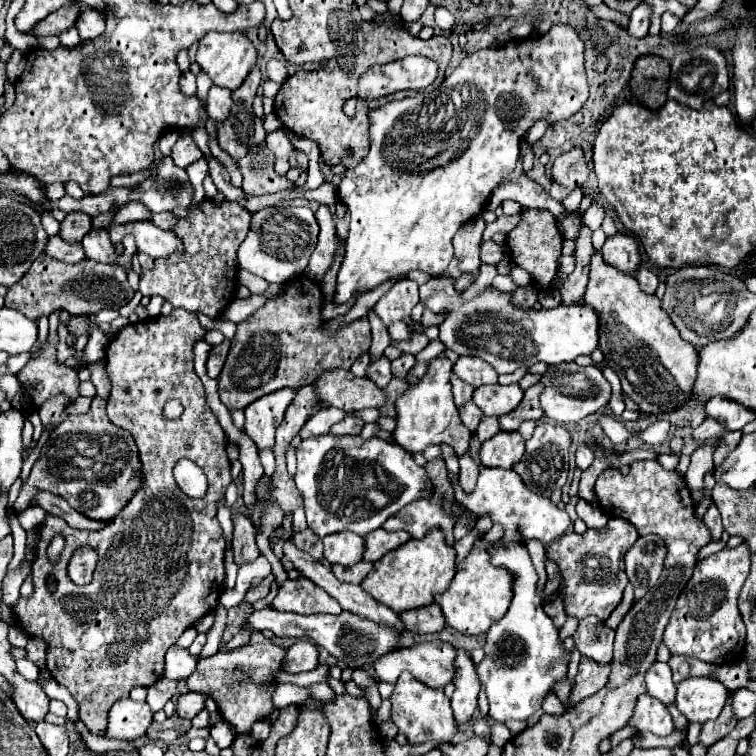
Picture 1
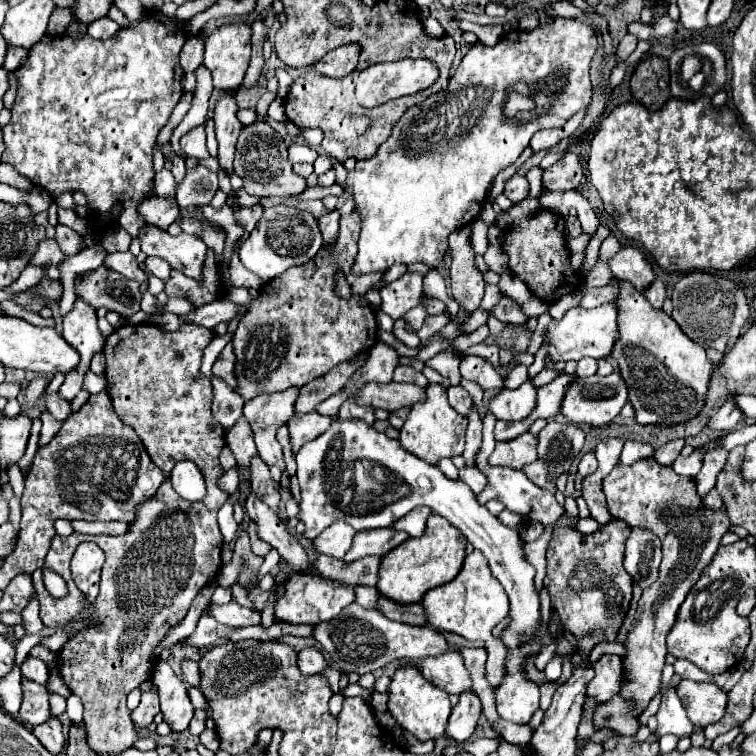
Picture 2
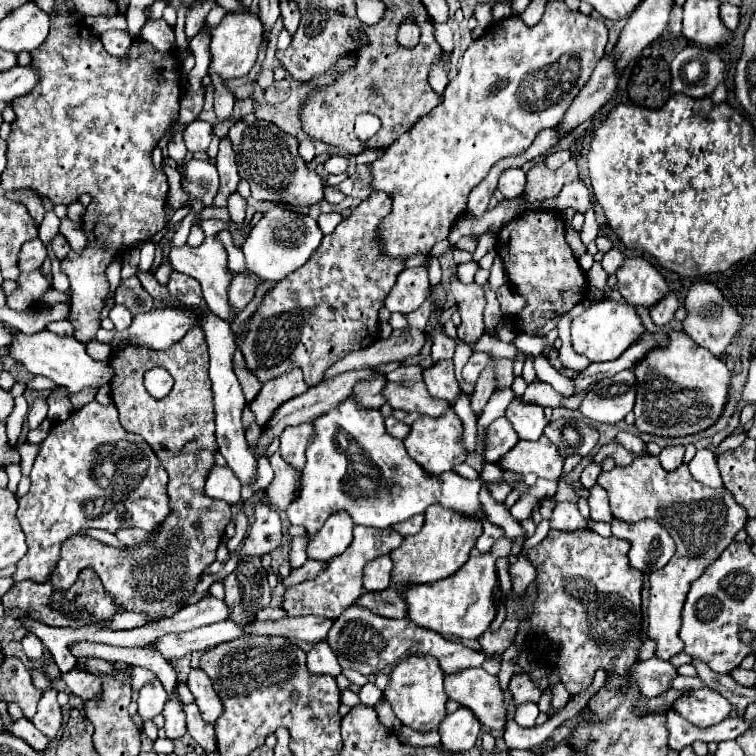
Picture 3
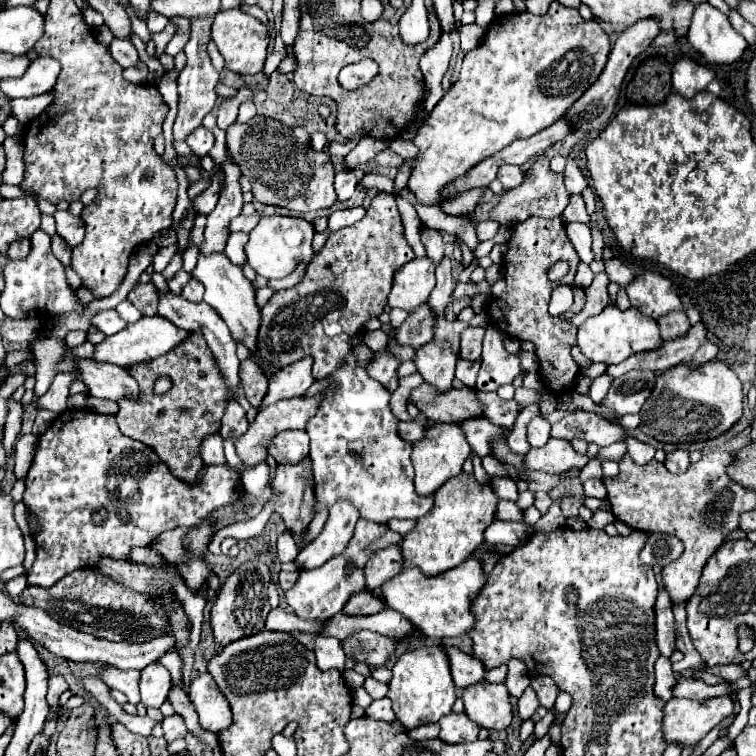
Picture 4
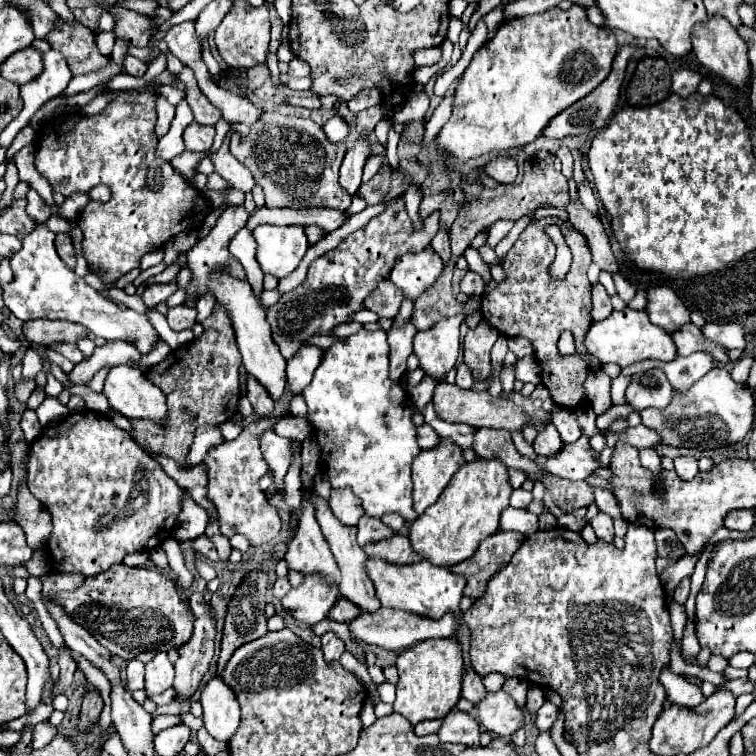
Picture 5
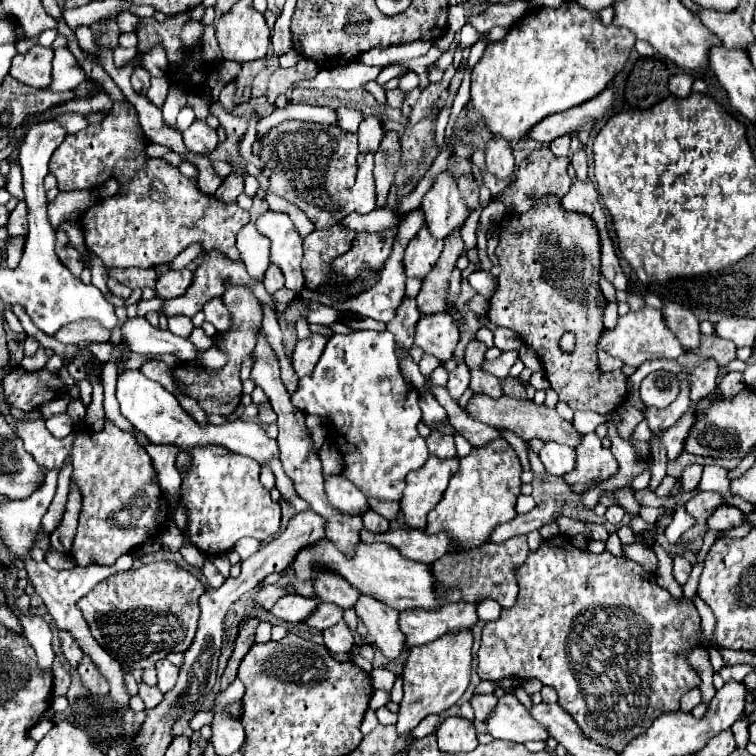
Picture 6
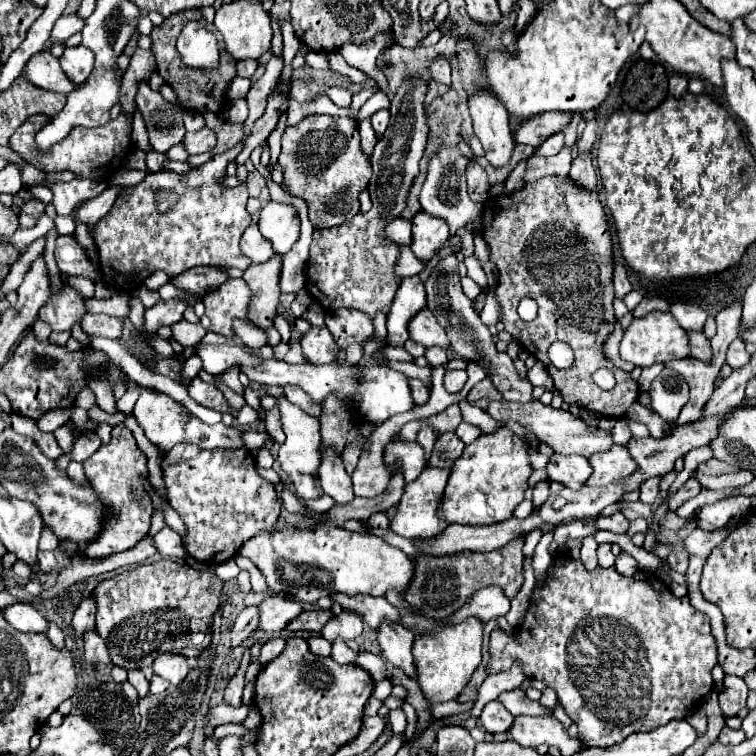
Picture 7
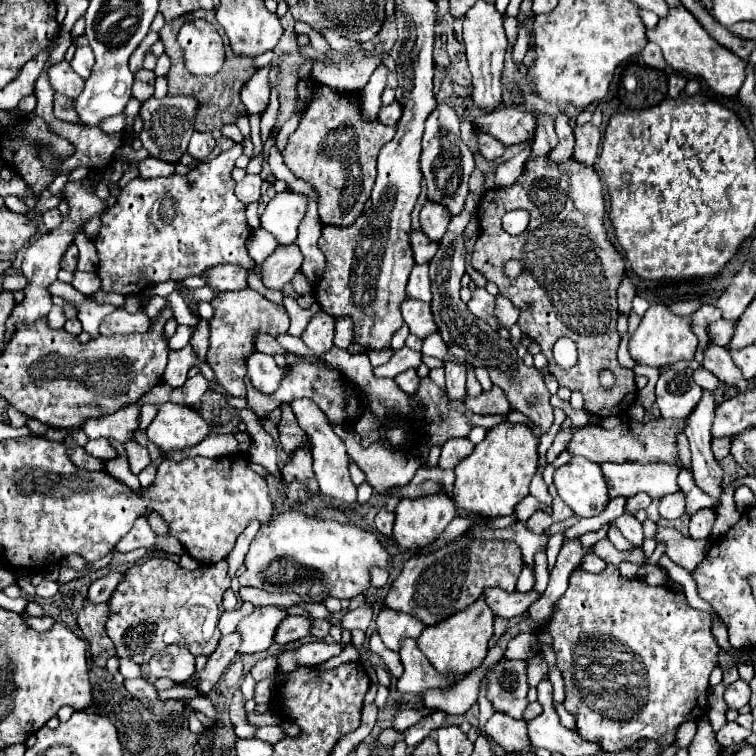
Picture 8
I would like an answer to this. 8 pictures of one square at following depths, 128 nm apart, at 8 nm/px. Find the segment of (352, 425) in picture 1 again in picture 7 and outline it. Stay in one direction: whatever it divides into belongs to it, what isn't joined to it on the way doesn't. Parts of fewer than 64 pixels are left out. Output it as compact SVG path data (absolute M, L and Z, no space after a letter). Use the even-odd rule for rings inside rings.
M418 276L404 278L396 290L390 314L388 314L388 342L390 346L402 346L408 338L408 324L426 306L424 284Z

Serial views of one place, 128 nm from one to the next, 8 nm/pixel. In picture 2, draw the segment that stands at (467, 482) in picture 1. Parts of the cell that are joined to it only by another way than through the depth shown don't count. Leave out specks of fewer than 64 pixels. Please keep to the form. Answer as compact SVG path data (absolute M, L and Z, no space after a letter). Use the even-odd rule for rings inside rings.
M472 408L468 420L470 420L470 424L466 430L466 448L464 448L462 456L466 460L466 466L474 466L474 458L476 458L476 452L478 452L480 440L482 440L482 420L480 420L476 408Z

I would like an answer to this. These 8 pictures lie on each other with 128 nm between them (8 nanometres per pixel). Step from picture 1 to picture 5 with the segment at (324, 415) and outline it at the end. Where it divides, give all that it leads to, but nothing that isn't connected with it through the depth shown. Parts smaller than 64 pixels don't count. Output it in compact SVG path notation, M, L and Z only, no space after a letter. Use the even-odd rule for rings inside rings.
M268 430L262 434L260 438L260 450L264 460L268 462L268 468L274 472L276 476L276 490L282 488L282 478L286 476L294 452L292 452L292 440L290 438L282 438L276 432Z

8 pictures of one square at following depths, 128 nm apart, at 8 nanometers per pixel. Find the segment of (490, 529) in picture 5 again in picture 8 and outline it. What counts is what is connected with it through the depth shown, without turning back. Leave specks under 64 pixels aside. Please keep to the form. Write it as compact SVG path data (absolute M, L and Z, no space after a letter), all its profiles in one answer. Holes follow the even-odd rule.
M498 424L488 430L486 438L474 446L474 452L454 468L456 482L452 500L456 508L486 518L508 516L520 500L528 496L528 484L538 464L538 440L524 424Z

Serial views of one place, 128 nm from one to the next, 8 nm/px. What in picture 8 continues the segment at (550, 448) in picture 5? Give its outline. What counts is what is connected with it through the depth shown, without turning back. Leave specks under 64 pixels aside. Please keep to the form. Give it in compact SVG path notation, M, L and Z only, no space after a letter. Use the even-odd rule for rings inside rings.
M576 456L556 470L554 486L558 496L584 518L596 516L610 500L600 466Z

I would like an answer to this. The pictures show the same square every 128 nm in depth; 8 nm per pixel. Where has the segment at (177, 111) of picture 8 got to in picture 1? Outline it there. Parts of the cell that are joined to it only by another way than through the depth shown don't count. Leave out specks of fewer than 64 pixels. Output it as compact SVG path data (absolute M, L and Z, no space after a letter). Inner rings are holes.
M86 8L84 16L80 16L80 20L76 20L76 30L82 40L96 38L104 32L104 16L94 8Z

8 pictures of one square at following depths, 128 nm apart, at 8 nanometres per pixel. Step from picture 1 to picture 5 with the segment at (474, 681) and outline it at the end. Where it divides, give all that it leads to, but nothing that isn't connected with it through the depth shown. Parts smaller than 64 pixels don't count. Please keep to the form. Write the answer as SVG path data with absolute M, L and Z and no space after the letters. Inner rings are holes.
M452 710L442 720L442 728L438 730L438 736L442 742L460 742L460 744L468 744L468 746L478 746L480 744L478 742L480 726L468 712Z

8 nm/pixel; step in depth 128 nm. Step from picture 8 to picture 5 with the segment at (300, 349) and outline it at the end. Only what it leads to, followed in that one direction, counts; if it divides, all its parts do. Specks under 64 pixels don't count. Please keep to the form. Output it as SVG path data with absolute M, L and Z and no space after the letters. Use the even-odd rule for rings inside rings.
M228 206L228 208L218 216L218 220L216 220L214 228L208 232L208 236L202 238L202 240L198 240L198 242L190 248L190 252L188 252L188 268L192 270L192 282L190 282L188 290L186 290L186 304L188 304L188 306L194 306L194 296L192 296L194 290L196 290L198 294L206 294L210 270L220 268L220 266L226 266L232 276L244 278L242 266L240 266L238 260L234 260L234 258L230 256L230 252L228 252L228 242L232 240L232 236L234 236L240 228L244 228L246 220L248 220L248 212L244 210L244 206Z

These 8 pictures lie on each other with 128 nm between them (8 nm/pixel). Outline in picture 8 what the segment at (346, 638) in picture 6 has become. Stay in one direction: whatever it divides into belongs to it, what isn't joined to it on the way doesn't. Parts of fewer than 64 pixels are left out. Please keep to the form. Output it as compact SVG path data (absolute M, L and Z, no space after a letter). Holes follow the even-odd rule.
M362 604L360 608L348 610L344 614L344 618L340 620L340 628L348 630L348 632L352 632L352 630L364 630L366 632L370 622L372 622L372 606L370 604ZM314 620L314 622L312 622L312 636L316 636L316 638L326 638L332 626L334 626L334 624L328 622L328 620Z

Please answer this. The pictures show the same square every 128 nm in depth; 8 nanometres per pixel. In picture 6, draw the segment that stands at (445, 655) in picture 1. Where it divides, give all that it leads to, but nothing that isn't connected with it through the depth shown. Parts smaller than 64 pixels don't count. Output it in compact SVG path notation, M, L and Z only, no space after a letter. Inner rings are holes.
M512 694L498 698L496 708L490 712L486 720L486 726L492 738L500 738L500 740L526 742L526 740L546 740L548 738L546 728L540 726Z

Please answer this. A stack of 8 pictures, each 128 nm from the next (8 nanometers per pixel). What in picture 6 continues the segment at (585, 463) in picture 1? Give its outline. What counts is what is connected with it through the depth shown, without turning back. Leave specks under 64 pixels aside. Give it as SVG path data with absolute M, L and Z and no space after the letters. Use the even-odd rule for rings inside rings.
M612 504L612 506L606 508L606 520L608 520L610 524L620 524L622 518L624 518L624 514L626 514L624 508L618 506L618 504Z

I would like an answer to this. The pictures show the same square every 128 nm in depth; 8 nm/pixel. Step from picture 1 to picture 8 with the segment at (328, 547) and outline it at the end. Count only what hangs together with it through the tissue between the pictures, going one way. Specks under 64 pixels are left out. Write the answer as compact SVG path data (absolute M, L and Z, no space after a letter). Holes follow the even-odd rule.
M300 398L300 400L294 400L290 402L294 414L296 414L296 420L300 424L300 428L308 434L310 442L312 442L312 456L314 456L314 474L316 474L316 480L318 480L318 486L320 486L320 492L330 496L330 498L336 498L336 500L342 500L346 504L352 504L356 502L356 486L352 484L350 480L350 474L348 474L348 464L350 464L350 456L346 454L346 448L344 448L344 442L332 432L330 428L330 422L328 418L324 416L324 412L308 398Z

